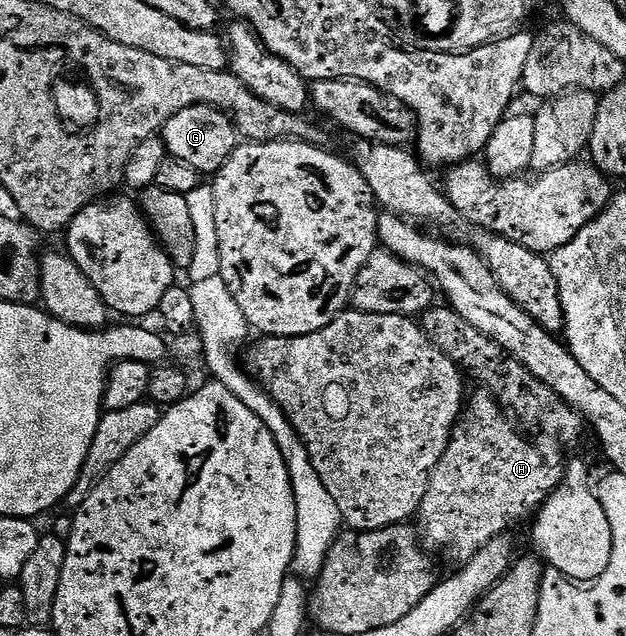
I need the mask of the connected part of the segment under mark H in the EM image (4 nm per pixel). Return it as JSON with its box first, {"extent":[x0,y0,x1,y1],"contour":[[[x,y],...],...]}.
{"extent":[417,389,565,565],"contour":[[[486,389],[477,390],[472,395],[470,392],[461,421],[452,430],[451,444],[429,477],[417,516],[417,531],[422,546],[432,552],[440,551],[448,555],[455,565],[469,562],[485,545],[489,545],[489,541],[500,538],[526,515],[534,516],[565,478],[562,457],[546,455],[537,444],[530,443],[526,439],[528,436],[517,429],[495,397]]]}

